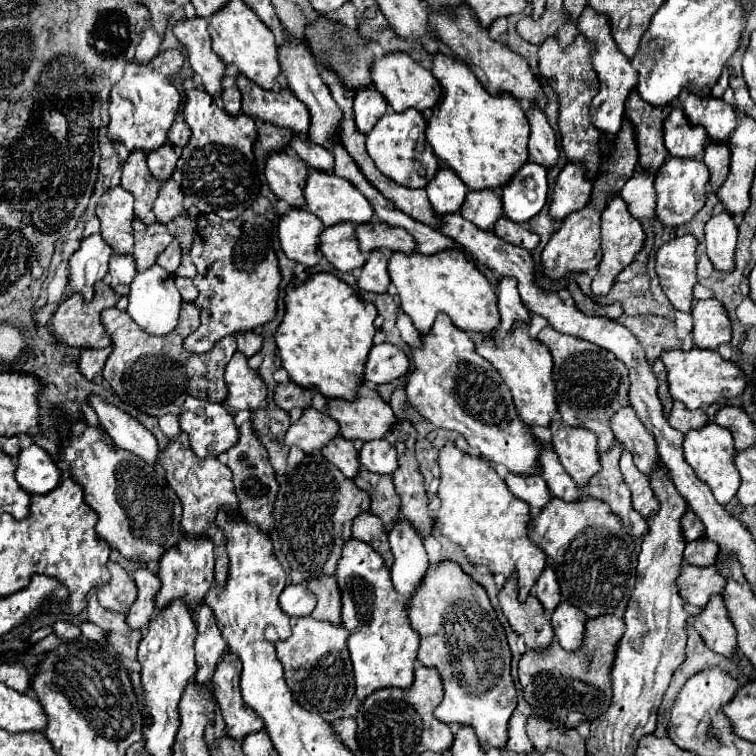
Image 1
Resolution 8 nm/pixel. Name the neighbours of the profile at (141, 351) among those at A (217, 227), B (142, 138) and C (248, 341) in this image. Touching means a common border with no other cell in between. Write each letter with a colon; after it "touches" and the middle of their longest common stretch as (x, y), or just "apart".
A: touches (196, 329)
B: apart
C: touches (235, 342)

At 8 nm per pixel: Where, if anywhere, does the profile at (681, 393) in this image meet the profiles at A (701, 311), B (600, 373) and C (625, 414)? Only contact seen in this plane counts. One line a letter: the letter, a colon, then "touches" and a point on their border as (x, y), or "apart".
A: touches (704, 348)
B: apart
C: apart

